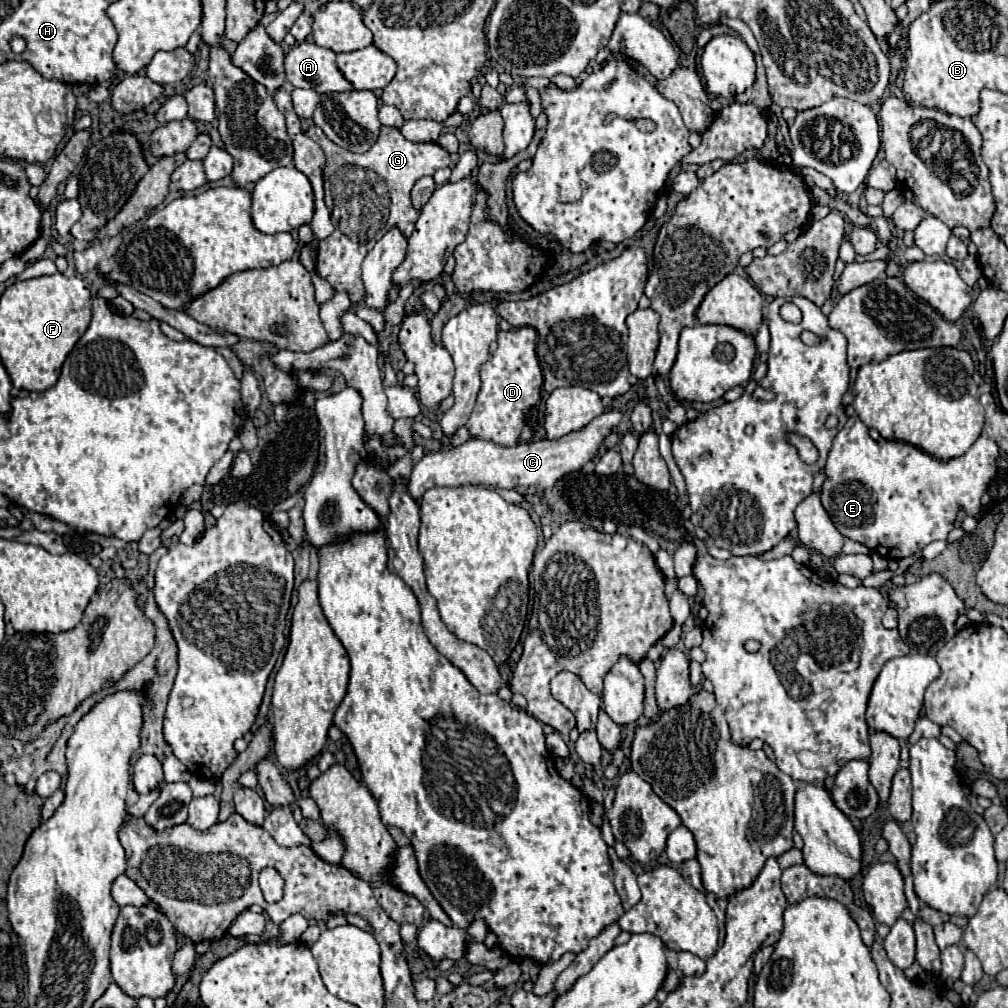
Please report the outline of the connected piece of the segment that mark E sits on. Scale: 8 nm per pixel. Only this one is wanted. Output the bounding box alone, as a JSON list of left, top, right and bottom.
[820,416,1000,560]

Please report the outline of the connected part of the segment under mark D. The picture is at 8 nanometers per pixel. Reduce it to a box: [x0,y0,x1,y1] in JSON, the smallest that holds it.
[466,326,542,446]

